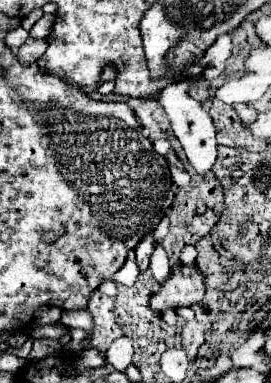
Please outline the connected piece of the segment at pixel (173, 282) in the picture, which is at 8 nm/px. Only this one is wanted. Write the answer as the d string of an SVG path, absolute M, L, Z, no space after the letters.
M178 266L170 272L166 282L160 286L160 290L152 296L150 308L154 312L162 312L164 308L180 308L180 306L192 306L200 302L204 296L204 276L202 272L192 266Z

